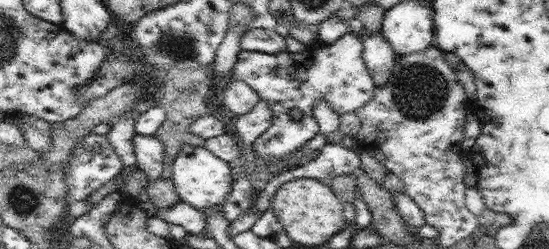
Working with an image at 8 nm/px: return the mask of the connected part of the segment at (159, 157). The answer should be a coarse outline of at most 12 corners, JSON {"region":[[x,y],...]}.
{"region":[[155,135],[133,137],[147,184],[162,177],[165,151]]}

